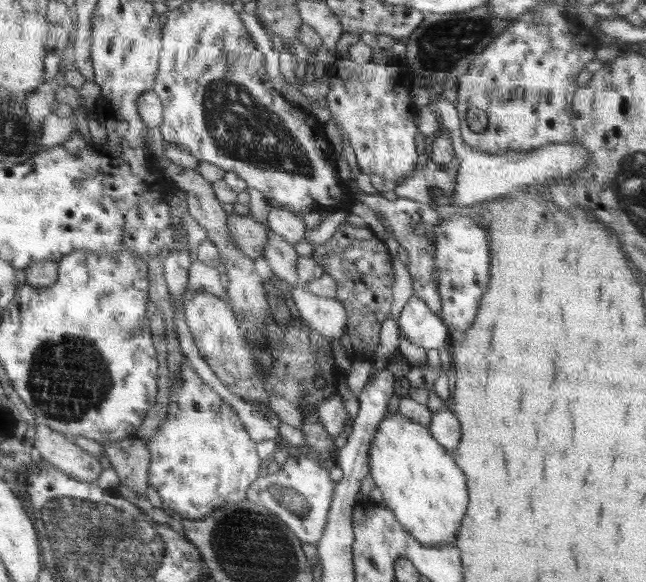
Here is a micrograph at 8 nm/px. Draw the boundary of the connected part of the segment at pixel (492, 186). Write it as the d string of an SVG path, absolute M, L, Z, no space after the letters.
M442 95L438 100L434 101L433 108L436 110L438 117L441 119L441 125L446 128L452 138L452 147L454 154L459 160L458 174L456 174L456 186L454 186L454 196L450 200L450 204L457 207L470 207L476 203L482 203L482 201L490 201L492 199L498 199L504 196L521 194L525 188L530 186L542 186L547 179L559 177L568 178L571 181L571 189L573 184L573 178L570 178L570 174L582 170L582 166L588 164L588 158L590 158L590 151L582 147L580 143L558 143L557 145L544 145L537 149L530 149L529 151L514 151L506 152L499 155L491 155L483 152L476 152L468 146L461 134L460 134L460 120L457 112L457 107L448 102Z

